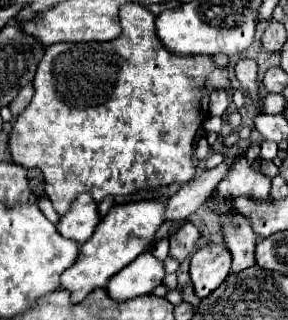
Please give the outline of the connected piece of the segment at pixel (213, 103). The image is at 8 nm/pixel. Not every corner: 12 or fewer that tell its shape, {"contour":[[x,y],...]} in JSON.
{"contour":[[219,89],[210,96],[210,115],[222,116],[230,101]]}

